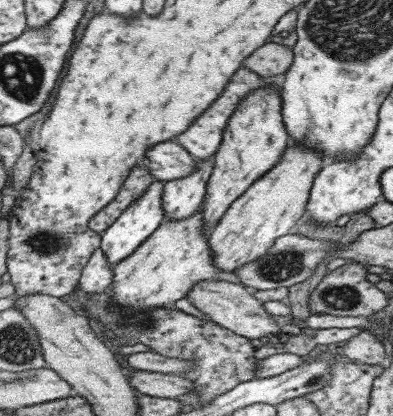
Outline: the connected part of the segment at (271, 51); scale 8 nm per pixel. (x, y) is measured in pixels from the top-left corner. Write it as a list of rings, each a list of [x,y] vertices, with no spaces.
[[[268,42],[254,49],[241,62],[241,68],[248,69],[263,78],[281,77],[292,64],[292,48]]]

